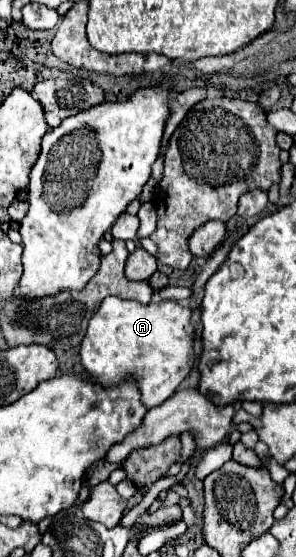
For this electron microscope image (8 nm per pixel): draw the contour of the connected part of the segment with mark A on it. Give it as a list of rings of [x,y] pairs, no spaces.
[[[108,296],[88,324],[80,358],[90,376],[104,382],[104,386],[112,386],[130,376],[138,378],[142,404],[154,408],[168,400],[190,374],[196,360],[194,338],[196,326],[192,324],[192,308],[188,304],[154,300],[144,306],[134,300]]]

